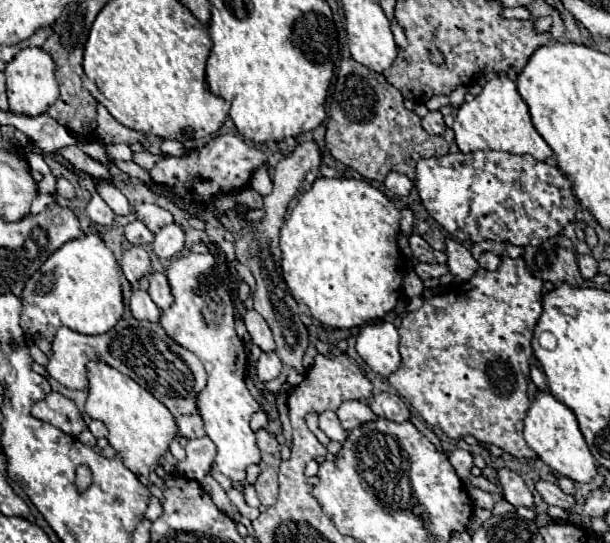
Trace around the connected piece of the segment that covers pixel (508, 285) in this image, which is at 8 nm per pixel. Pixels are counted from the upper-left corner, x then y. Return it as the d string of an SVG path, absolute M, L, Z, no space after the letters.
M502 258L496 272L480 268L456 292L432 296L422 308L406 314L400 332L400 368L388 376L390 386L432 426L440 428L450 438L474 436L478 442L500 446L516 458L536 458L522 438L522 420L530 406L526 378L530 372L534 326L542 314L542 280L534 278L522 258Z

